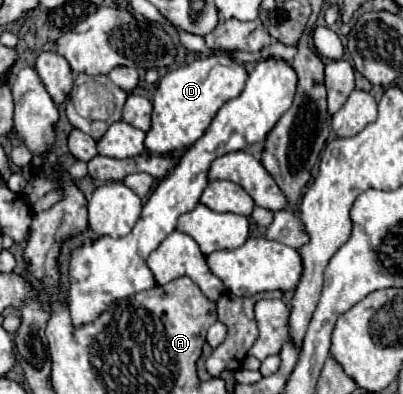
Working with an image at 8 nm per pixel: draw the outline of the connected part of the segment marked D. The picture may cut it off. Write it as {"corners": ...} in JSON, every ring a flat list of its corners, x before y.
{"corners":[[210,54,196,58,192,64,170,70,158,84,154,94,152,128,146,134,146,148,156,154,172,154,188,148,204,136,220,106,236,98,246,84,248,72,244,64,236,62,230,54]]}

